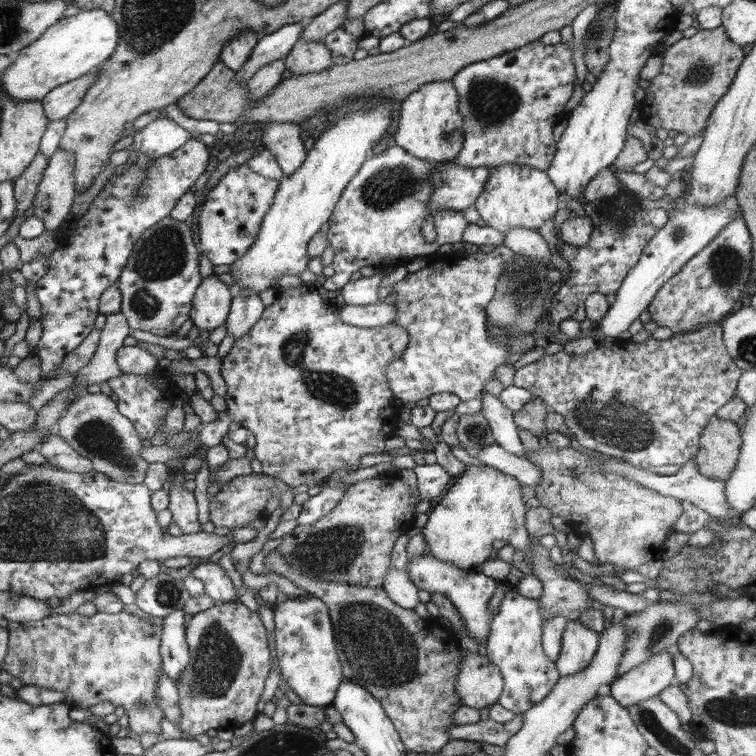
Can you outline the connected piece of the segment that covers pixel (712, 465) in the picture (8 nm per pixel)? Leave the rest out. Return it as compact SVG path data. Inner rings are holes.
M715 415L701 434L695 456L698 472L714 480L728 480L737 468L742 446L742 430L737 423Z

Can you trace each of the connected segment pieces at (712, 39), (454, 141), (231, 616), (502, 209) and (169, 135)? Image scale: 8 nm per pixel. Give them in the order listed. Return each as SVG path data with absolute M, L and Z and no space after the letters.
M722 26L714 30L700 29L697 34L690 38L681 38L676 44L670 46L664 52L664 66L658 76L651 82L645 83L644 89L647 95L639 102L642 111L642 120L657 130L660 126L664 130L676 130L676 132L687 134L689 137L698 136L702 128L709 122L712 116L714 104L726 95L726 91L733 84L737 76L738 68L744 61L744 52L738 44L730 41L729 34Z
M452 80L434 82L421 86L400 104L398 128L394 132L395 144L401 146L412 156L430 164L453 161L465 139L464 118L460 115L461 98L454 89Z
M240 601L216 604L193 615L185 635L190 663L176 681L181 708L176 728L185 734L181 739L194 739L210 728L234 731L246 722L252 723L258 714L258 698L270 670L266 627L262 626L258 614Z
M505 164L492 168L482 193L474 206L488 226L503 233L511 228L537 230L558 210L558 188L545 171L530 166Z
M160 116L154 122L135 131L133 144L138 154L142 153L151 160L156 160L177 151L193 138L193 133L168 119L168 116Z

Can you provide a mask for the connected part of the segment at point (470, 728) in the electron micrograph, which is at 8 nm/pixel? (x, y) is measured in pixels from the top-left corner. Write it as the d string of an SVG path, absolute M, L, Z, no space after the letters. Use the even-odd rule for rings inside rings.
M517 714L510 722L499 723L495 720L478 721L472 724L453 725L448 732L451 738L488 742L488 744L503 747L509 738L523 727L523 716Z

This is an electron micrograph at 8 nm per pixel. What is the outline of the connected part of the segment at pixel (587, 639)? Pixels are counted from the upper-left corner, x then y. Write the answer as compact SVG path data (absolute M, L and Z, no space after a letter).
M569 619L561 640L561 652L555 663L560 676L572 676L592 663L600 643L600 636L586 628L580 620Z

